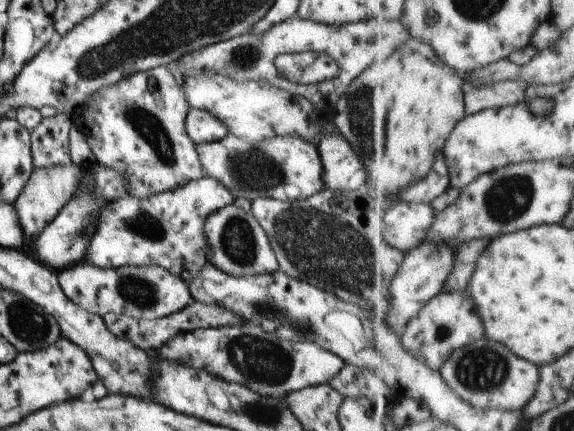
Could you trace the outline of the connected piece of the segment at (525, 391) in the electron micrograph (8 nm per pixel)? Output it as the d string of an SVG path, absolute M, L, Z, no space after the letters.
M487 336L455 351L441 371L461 398L485 410L525 410L538 395L542 379L542 368L538 364L517 358L517 354L505 344L493 342Z

